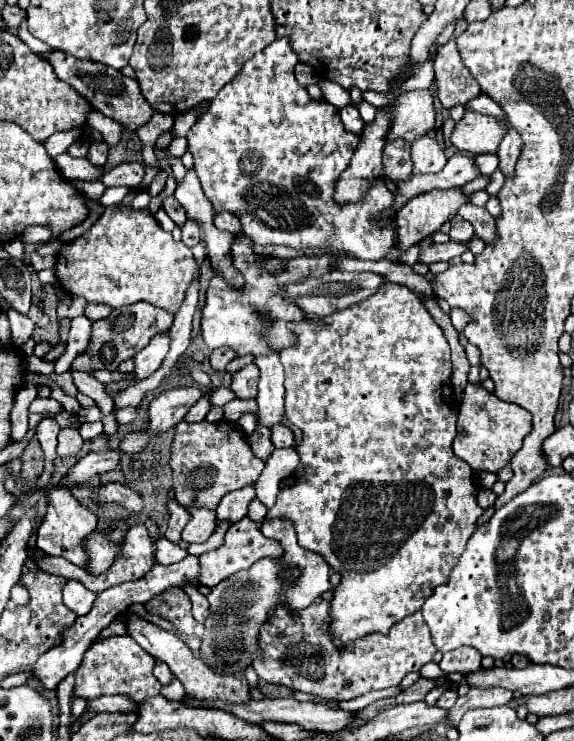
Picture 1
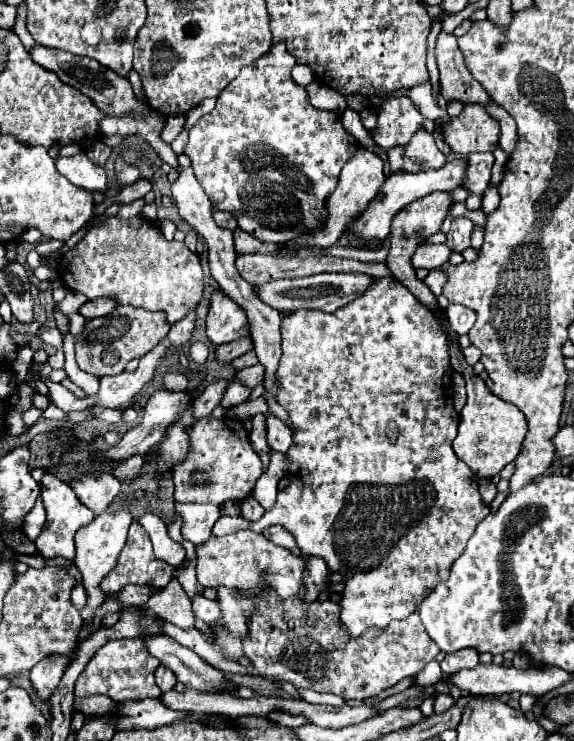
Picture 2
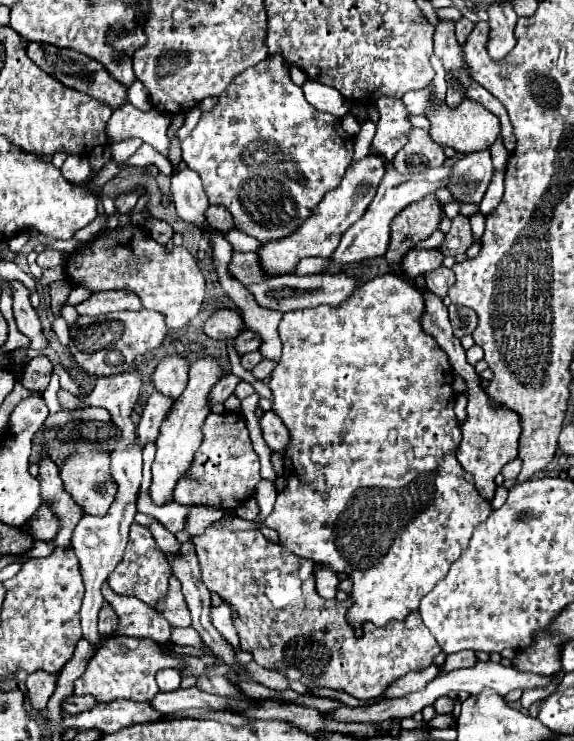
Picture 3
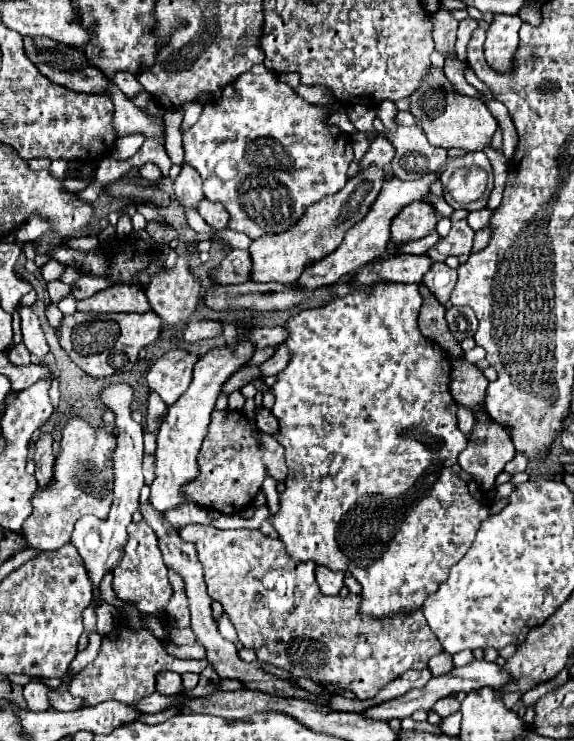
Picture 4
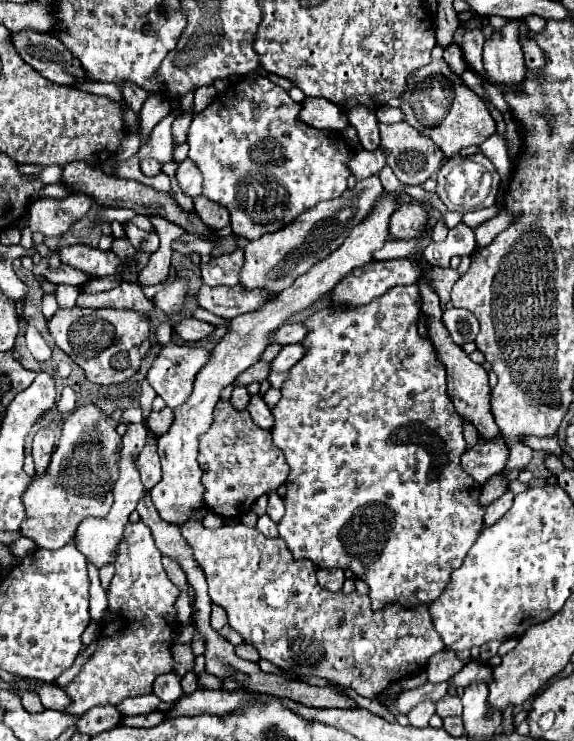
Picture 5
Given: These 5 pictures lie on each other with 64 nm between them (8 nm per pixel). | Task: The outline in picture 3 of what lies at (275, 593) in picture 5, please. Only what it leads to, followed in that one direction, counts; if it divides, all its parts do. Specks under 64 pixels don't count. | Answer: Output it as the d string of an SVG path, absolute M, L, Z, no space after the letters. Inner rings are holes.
M209 527L202 536L176 534L178 542L192 542L200 566L202 582L214 594L218 594L228 606L234 608L234 626L240 636L240 648L248 650L264 668L278 670L282 674L290 672L290 680L300 680L310 686L326 686L342 690L358 700L370 700L380 696L394 680L404 676L410 670L424 670L432 664L432 658L440 654L436 638L428 632L420 620L420 612L412 612L402 622L388 622L386 628L374 628L372 632L362 632L356 636L352 626L346 620L346 612L352 606L352 600L324 600L316 594L314 584L314 562L300 560L294 554L288 554L280 544L264 538L260 530L227 530ZM344 604L344 610L330 610L330 606Z

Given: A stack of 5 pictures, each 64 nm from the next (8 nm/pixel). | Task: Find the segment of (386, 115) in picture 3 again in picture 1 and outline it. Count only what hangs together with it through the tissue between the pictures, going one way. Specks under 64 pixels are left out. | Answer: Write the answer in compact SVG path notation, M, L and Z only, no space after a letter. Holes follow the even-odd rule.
M412 90L396 100L396 112L392 112L392 128L388 128L388 142L398 138L414 142L416 138L428 134L436 124L436 110L432 104L432 92Z

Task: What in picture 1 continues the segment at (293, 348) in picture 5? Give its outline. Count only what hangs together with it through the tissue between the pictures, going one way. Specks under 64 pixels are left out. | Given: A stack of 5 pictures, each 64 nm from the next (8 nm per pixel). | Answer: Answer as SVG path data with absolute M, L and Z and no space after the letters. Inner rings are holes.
M250 364L250 366L244 366L242 370L238 370L232 378L232 390L236 392L236 396L240 400L246 400L246 398L256 398L256 384L258 384L258 368L256 364Z

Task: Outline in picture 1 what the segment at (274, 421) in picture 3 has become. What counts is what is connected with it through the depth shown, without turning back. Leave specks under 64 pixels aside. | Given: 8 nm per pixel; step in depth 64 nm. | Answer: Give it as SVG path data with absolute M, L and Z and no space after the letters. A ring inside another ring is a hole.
M282 424L282 428L272 428L270 432L272 432L270 440L272 440L274 448L290 448L290 446L294 446L294 434L284 424Z

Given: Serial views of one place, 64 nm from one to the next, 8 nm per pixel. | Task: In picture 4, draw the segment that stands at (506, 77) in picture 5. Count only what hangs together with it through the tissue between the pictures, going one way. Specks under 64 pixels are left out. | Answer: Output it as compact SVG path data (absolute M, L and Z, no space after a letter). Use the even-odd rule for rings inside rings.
M498 14L496 20L490 24L484 44L484 56L492 70L512 72L510 64L514 62L516 56L520 26L522 26L520 16L504 16L504 14Z

